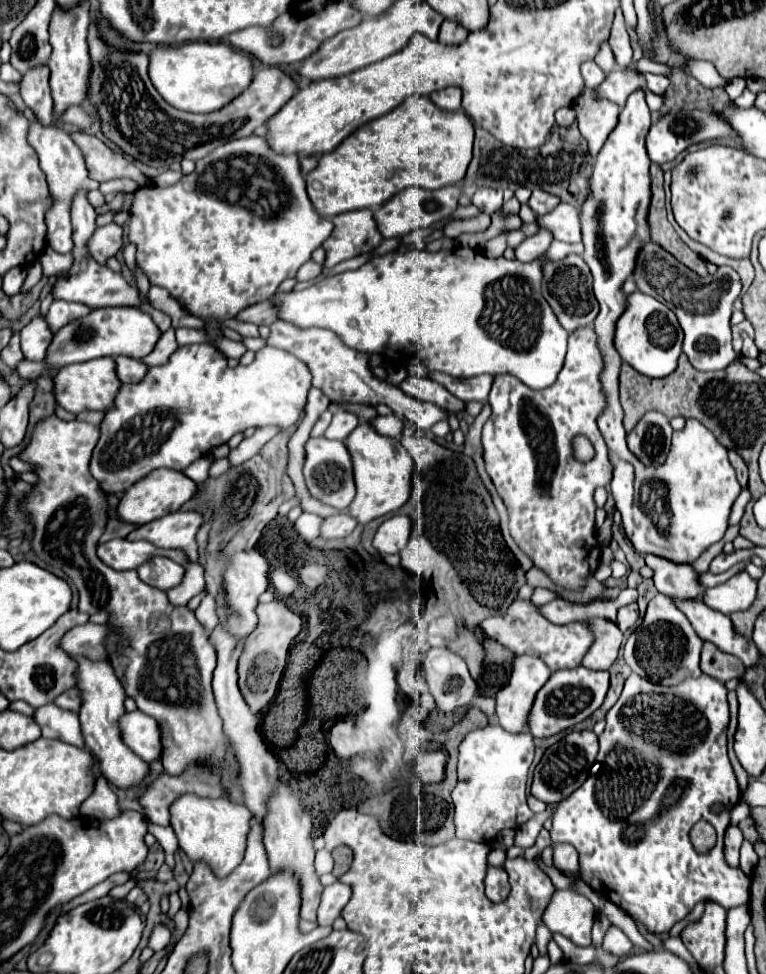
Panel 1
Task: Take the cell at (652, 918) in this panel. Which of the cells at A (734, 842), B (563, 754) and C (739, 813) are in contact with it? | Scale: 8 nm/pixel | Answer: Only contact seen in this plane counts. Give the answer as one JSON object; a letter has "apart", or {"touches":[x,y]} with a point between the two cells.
{"A":{"touches":[723,851]},"B":{"touches":[588,775]},"C":{"touches":[728,813]}}

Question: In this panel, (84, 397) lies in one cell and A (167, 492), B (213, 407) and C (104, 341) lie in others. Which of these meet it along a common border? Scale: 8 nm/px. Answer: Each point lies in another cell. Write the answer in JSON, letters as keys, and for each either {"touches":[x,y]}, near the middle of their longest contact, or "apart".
{"A":"apart","B":{"touches":[114,400]},"C":{"touches":[87,360]}}

